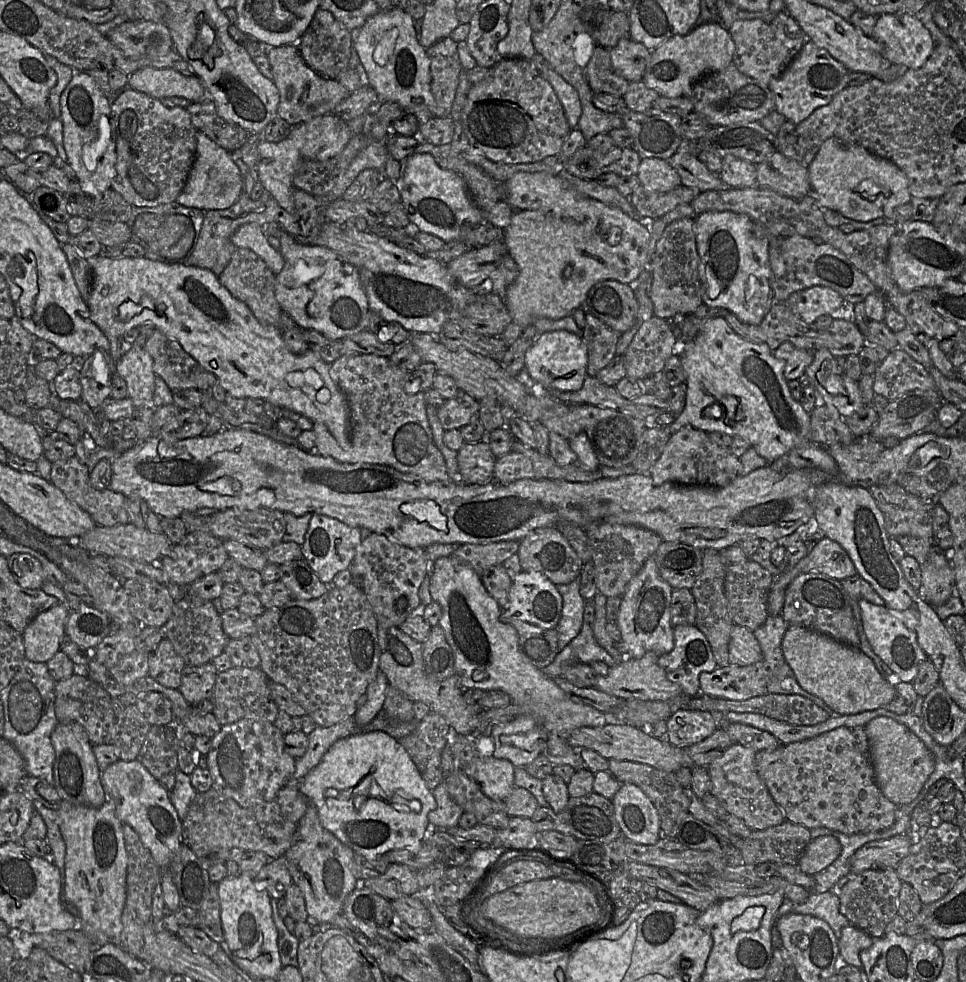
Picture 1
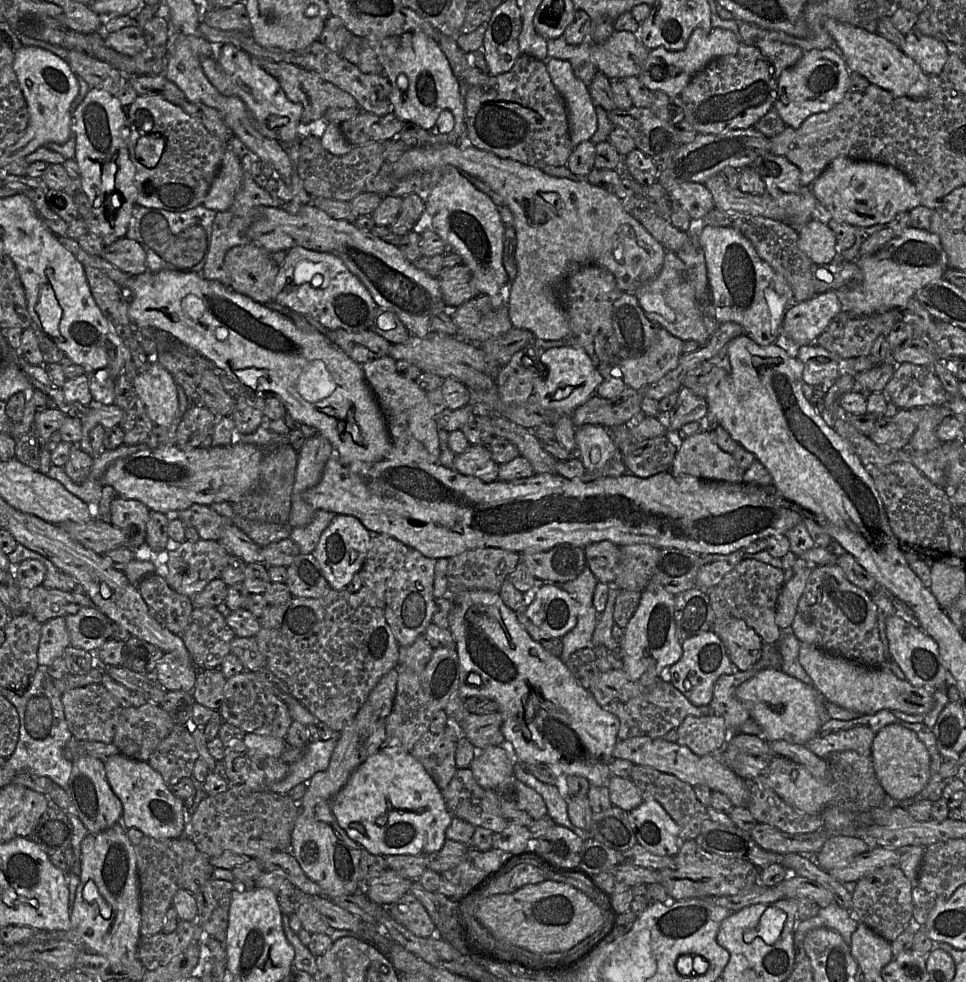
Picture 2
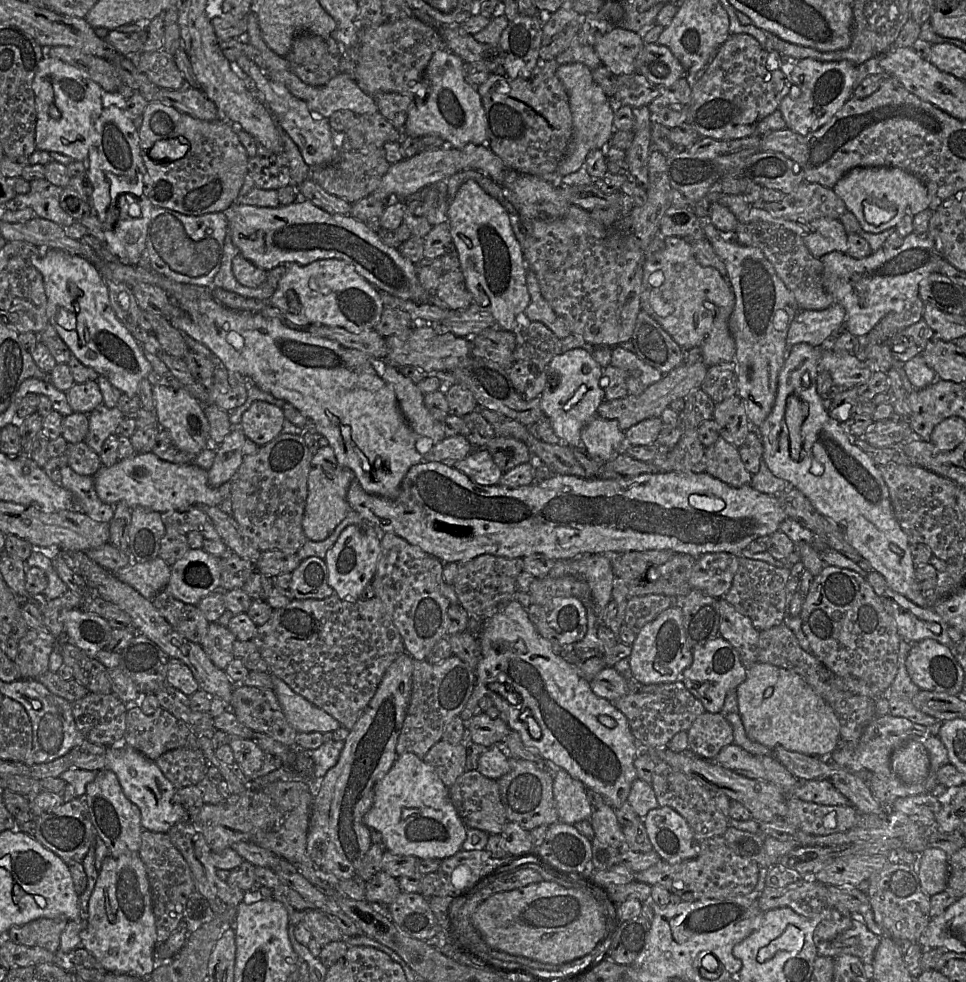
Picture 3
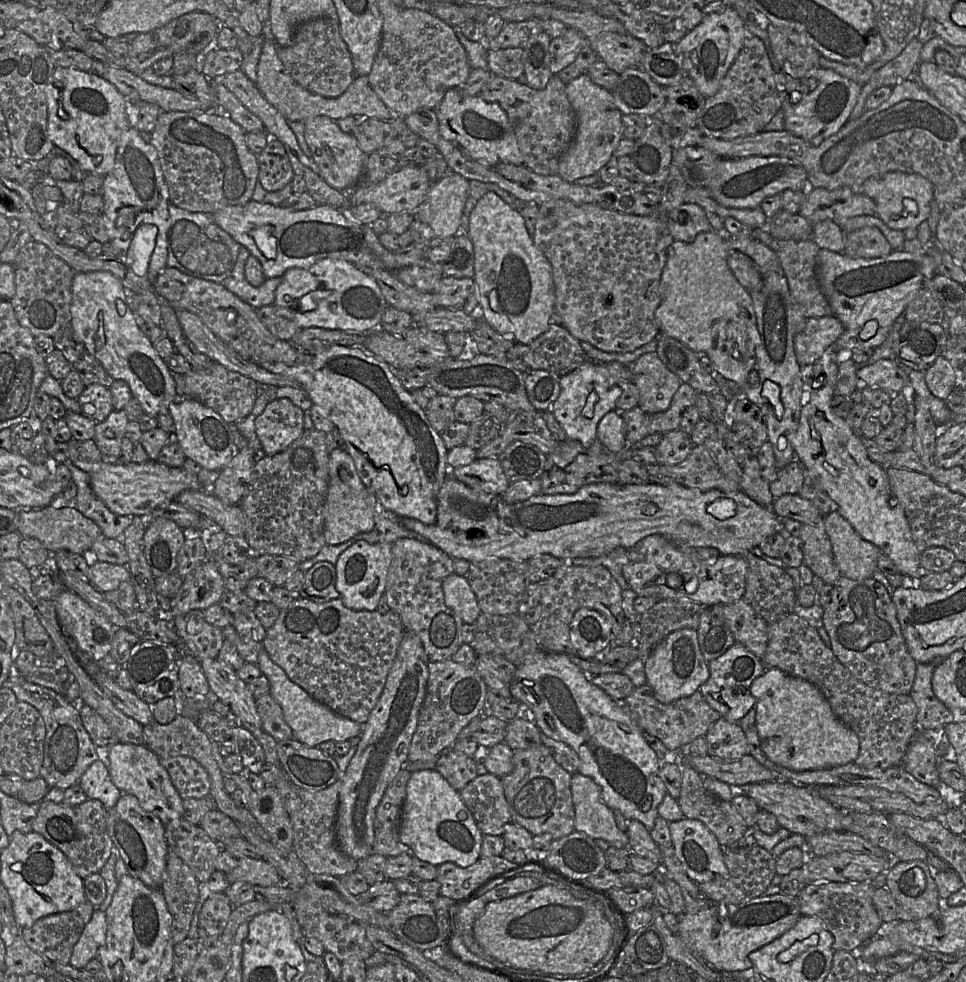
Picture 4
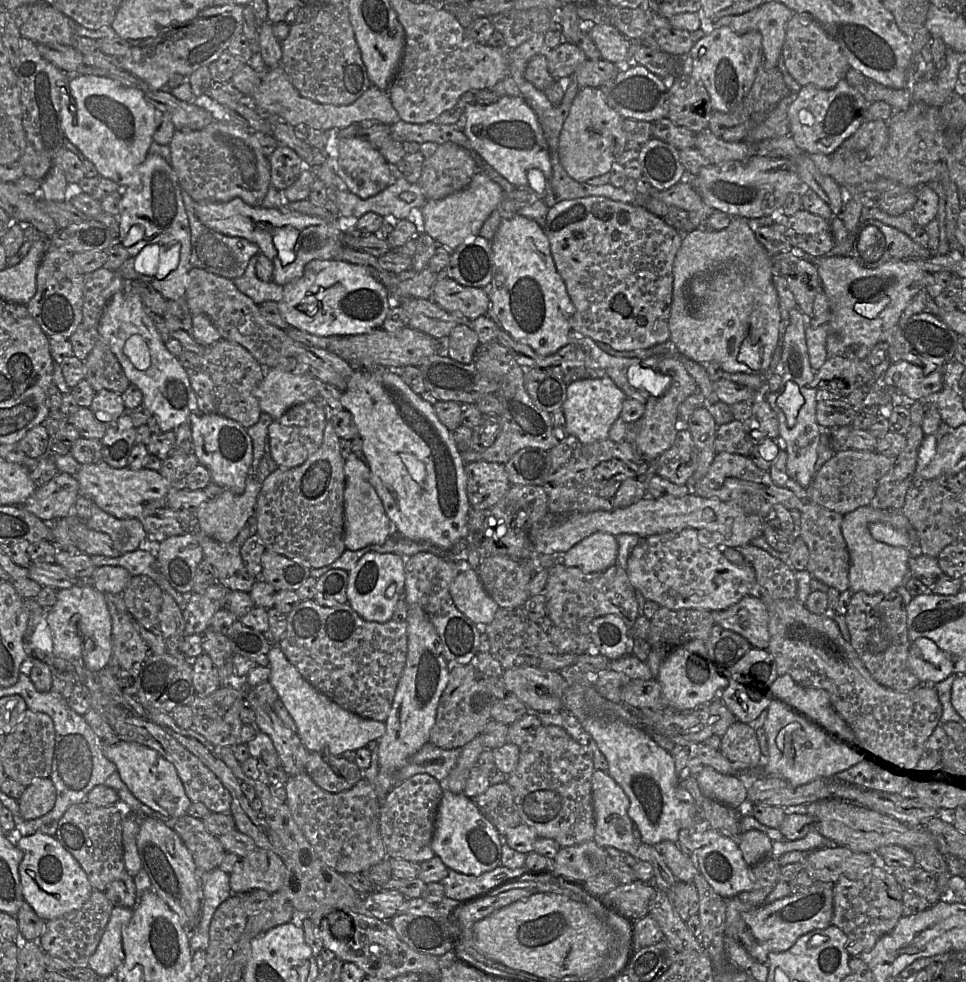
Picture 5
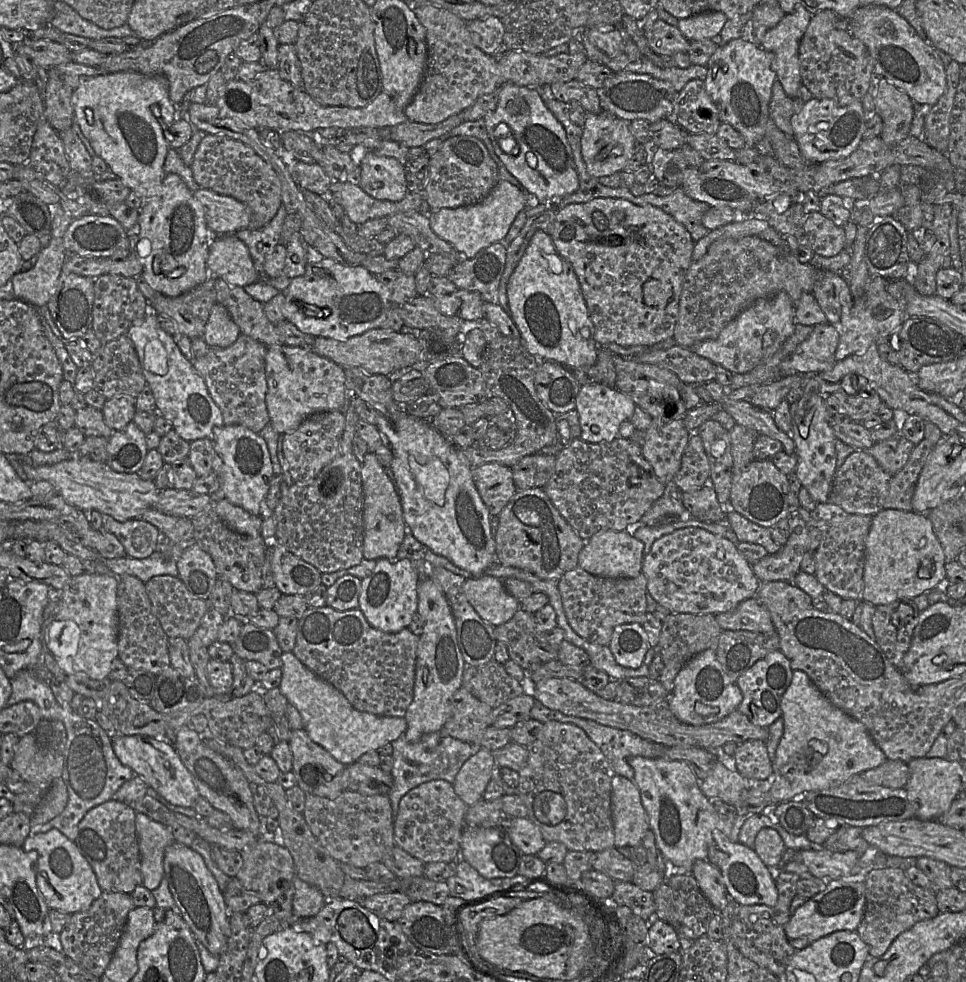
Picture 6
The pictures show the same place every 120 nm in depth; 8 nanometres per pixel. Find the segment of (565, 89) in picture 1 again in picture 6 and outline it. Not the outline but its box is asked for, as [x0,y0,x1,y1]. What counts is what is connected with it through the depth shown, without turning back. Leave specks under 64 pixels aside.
[581,112,637,178]

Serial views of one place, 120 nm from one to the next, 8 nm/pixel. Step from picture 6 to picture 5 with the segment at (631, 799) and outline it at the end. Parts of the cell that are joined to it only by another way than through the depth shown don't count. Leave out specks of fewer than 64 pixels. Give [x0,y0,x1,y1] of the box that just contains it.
[591,770,677,892]

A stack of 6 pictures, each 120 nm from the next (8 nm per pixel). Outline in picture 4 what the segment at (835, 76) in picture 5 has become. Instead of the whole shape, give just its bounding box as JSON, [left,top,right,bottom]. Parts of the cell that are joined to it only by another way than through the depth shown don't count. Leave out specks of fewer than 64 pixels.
[766,24,820,80]

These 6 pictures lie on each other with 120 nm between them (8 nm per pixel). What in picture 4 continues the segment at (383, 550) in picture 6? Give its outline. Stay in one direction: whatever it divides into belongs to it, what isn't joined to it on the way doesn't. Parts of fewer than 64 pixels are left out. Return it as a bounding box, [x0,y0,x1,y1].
[324,448,379,545]

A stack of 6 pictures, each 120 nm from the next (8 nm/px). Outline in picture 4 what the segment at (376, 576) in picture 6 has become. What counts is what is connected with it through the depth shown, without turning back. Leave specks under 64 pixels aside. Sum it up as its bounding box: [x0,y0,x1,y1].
[336,540,392,611]

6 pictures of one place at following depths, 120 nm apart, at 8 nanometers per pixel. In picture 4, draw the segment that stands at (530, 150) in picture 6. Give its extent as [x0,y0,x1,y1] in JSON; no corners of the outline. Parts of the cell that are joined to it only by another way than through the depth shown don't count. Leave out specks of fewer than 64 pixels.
[434,88,522,167]

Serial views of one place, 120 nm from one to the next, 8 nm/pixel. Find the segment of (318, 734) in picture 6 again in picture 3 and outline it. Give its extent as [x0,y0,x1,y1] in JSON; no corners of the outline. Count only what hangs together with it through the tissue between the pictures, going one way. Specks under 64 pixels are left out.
[271,674,341,733]

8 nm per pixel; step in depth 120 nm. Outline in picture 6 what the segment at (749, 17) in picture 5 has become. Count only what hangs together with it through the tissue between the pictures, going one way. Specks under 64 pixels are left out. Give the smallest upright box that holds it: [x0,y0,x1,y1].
[760,8,811,98]

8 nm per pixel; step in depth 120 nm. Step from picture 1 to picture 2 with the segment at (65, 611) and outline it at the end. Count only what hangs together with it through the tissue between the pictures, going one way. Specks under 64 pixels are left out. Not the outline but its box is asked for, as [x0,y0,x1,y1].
[38,617,70,667]

